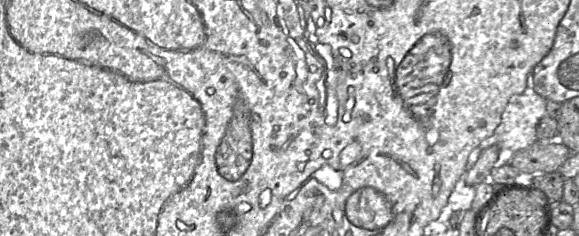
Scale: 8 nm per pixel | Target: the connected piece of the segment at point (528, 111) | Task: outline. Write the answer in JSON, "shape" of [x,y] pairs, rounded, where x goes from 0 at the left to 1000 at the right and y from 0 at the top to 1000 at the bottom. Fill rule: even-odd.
{"shape":[[[919,364],[879,424],[867,504],[853,564],[834,593],[824,627],[862,627],[860,699],[879,695],[883,665],[927,597],[927,534],[945,492],[945,424]]]}

